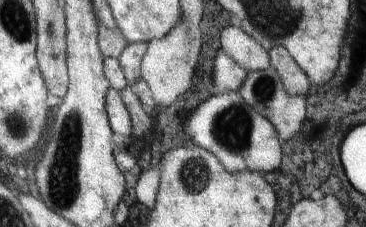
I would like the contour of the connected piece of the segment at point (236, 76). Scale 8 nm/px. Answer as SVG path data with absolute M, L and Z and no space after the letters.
M218 50L218 54L214 56L212 62L212 86L214 86L214 94L226 94L226 92L238 92L242 82L246 80L246 70L242 66L238 66L232 58L228 58L226 52Z

